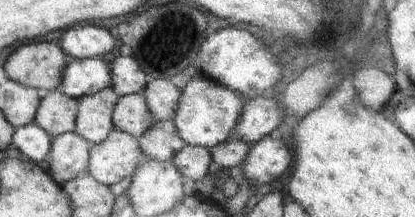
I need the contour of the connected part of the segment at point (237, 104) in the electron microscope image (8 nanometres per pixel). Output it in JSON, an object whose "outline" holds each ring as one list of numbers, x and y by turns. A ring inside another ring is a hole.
{"outline":[[198,72,180,91,173,124,177,128,179,138,187,145,212,149,217,144,221,144,221,142,234,136,235,126,243,114,246,102,231,88,227,88,227,86,219,84,217,80]]}

